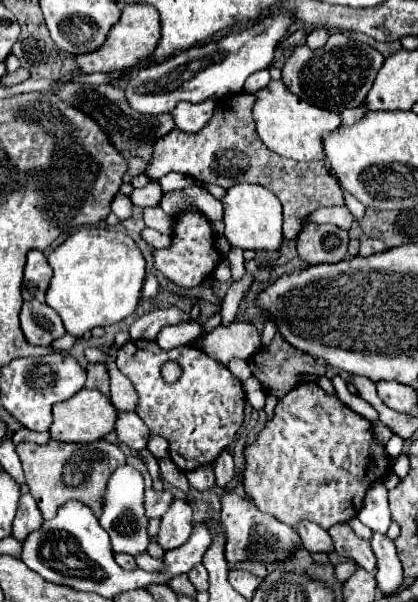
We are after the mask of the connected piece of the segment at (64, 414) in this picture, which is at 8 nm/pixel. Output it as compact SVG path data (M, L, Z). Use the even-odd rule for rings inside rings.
M82 388L76 392L76 396L56 404L54 408L54 422L50 428L50 440L60 440L60 442L94 442L104 438L104 434L114 430L118 410L112 406L110 398L96 392Z

